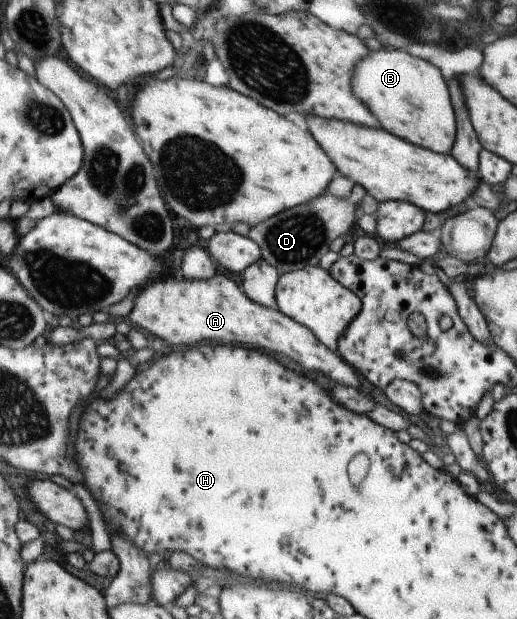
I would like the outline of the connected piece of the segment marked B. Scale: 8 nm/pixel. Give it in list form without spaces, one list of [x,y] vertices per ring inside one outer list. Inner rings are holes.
[[[393,47],[381,48],[381,50],[370,51],[367,56],[359,58],[355,62],[353,74],[351,74],[351,94],[363,102],[363,106],[377,118],[381,129],[397,138],[410,142],[415,146],[431,150],[431,152],[446,155],[453,140],[455,140],[456,126],[454,109],[450,103],[450,94],[447,90],[446,80],[442,77],[436,66],[417,56]]]

